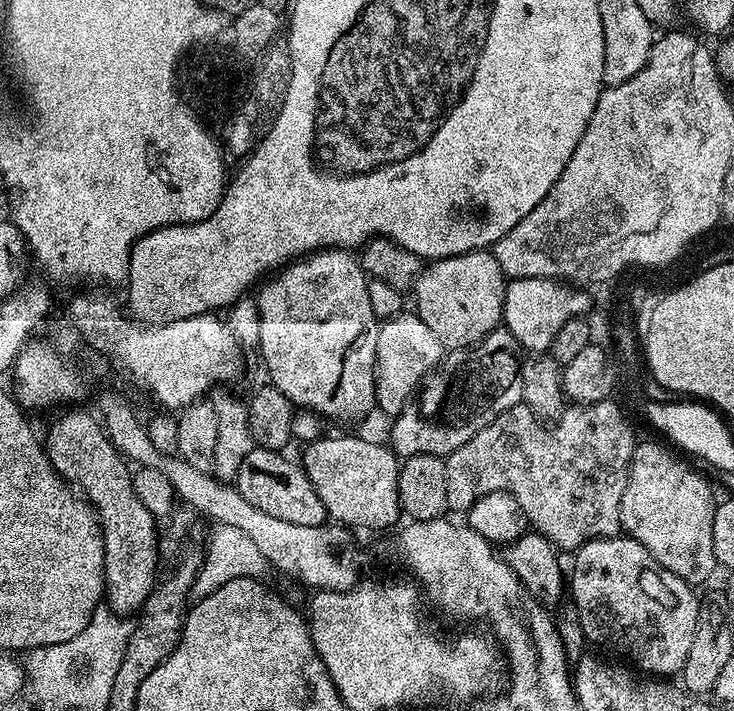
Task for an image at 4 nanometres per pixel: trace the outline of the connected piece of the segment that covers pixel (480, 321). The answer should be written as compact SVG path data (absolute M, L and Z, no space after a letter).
M491 251L467 252L448 256L445 260L431 261L414 281L416 305L414 311L430 326L430 331L442 342L445 349L470 348L480 343L486 334L501 327L504 314L506 277Z

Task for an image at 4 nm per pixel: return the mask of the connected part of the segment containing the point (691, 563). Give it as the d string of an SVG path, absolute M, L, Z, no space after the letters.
M637 443L632 461L630 462L630 470L628 471L628 481L626 482L626 490L622 494L622 510L620 511L620 526L627 535L633 540L638 541L642 546L646 546L646 550L650 550L650 554L661 566L666 570L670 570L674 574L678 574L678 578L682 578L687 584L699 586L703 580L708 580L712 576L712 571L717 571L718 565L716 555L714 554L714 510L717 501L712 500L712 488L691 468L688 464L683 464L678 457L672 452L667 452L660 444L644 444Z

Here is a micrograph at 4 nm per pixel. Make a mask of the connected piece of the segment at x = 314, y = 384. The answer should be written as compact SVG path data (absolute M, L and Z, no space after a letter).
M325 248L285 264L275 275L263 281L264 289L255 297L256 308L260 311L258 351L268 371L267 379L282 390L297 409L315 412L328 422L360 420L376 408L374 350L380 324L370 306L368 282L369 277L351 251Z

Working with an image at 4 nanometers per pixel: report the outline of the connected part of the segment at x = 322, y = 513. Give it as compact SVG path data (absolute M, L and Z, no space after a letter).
M253 447L250 454L238 466L234 486L250 506L258 506L258 510L282 518L282 522L294 522L294 526L321 526L329 519L326 506L322 506L322 498L314 490L310 478L303 467L284 457L283 451L275 452L265 448Z

